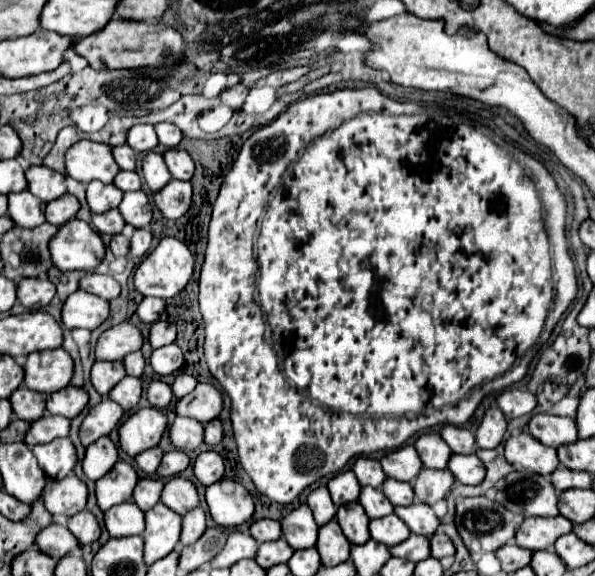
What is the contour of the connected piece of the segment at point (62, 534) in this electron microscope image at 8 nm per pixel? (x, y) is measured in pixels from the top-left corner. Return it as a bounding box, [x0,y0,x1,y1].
[35,524,79,558]

